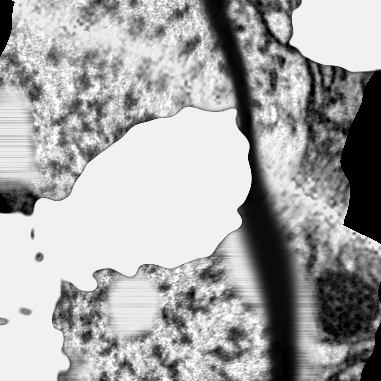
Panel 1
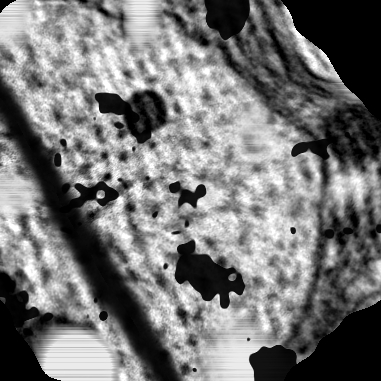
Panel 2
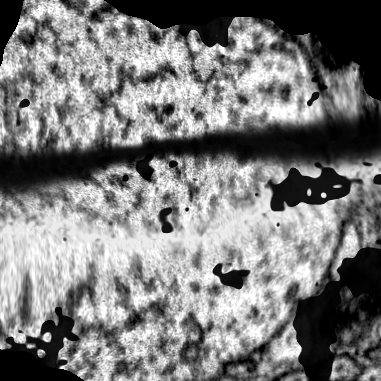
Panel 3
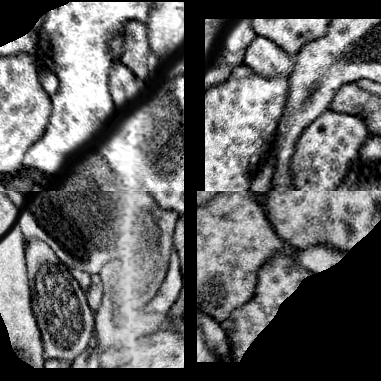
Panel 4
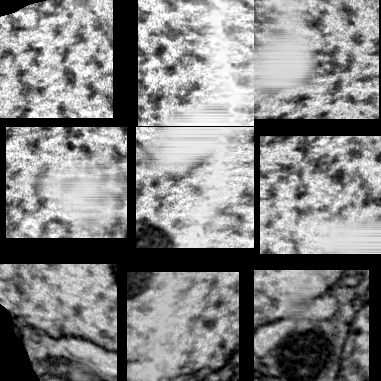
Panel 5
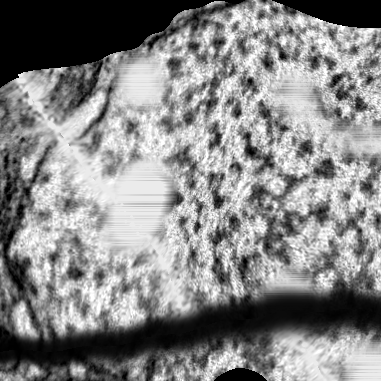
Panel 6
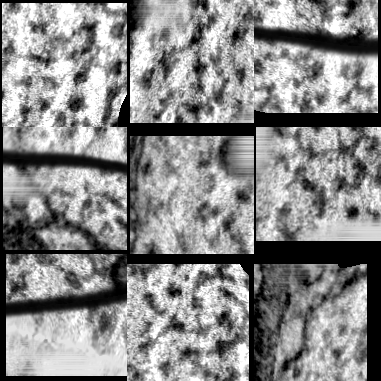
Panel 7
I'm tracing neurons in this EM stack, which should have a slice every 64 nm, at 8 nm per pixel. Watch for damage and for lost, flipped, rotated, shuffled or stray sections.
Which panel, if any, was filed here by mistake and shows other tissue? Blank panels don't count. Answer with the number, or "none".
4

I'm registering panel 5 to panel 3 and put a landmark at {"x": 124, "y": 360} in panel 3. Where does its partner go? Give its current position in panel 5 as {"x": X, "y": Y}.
{"x": 360, "y": 103}

